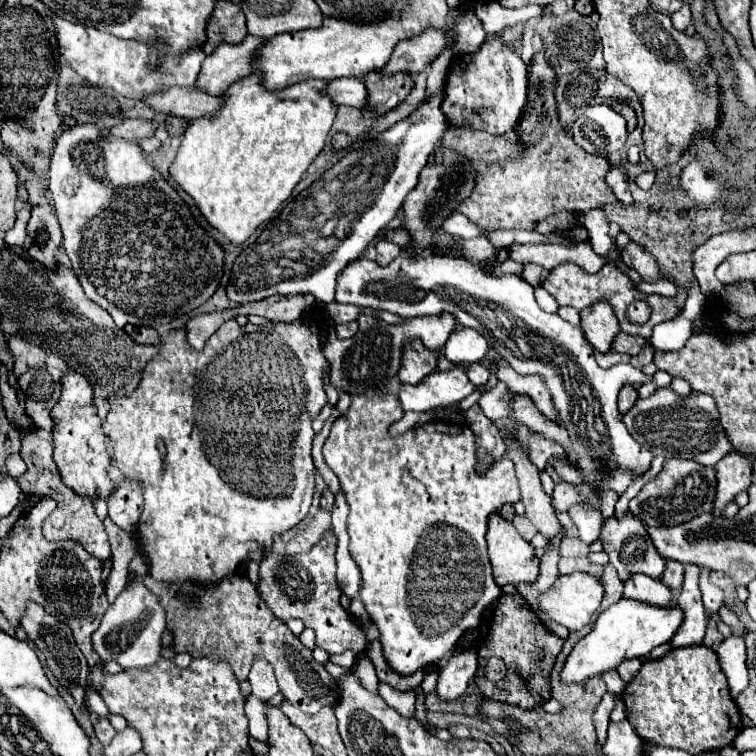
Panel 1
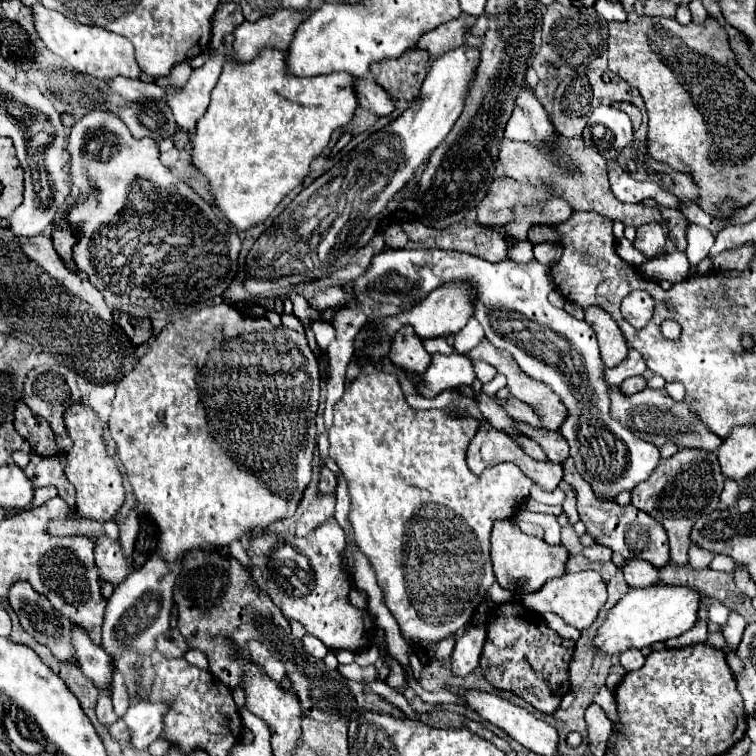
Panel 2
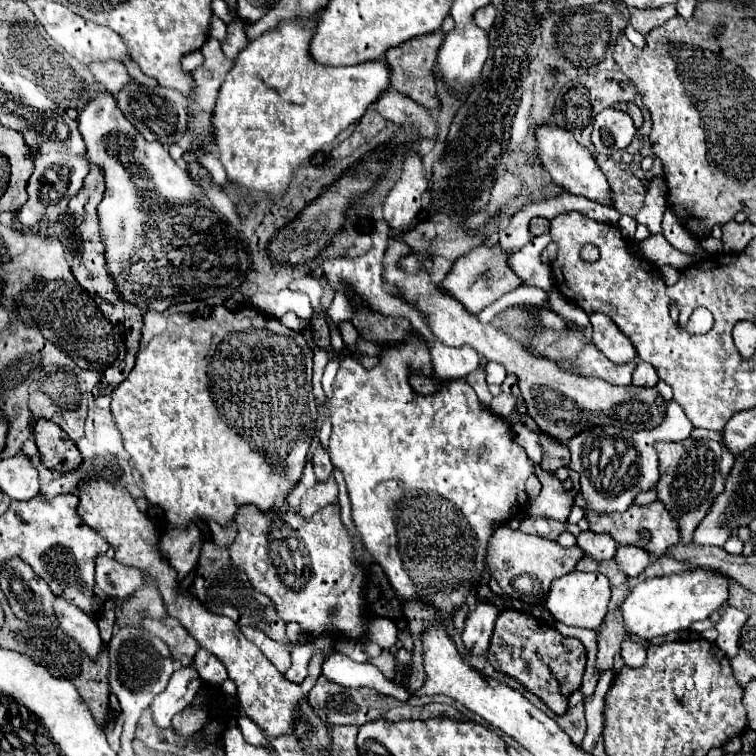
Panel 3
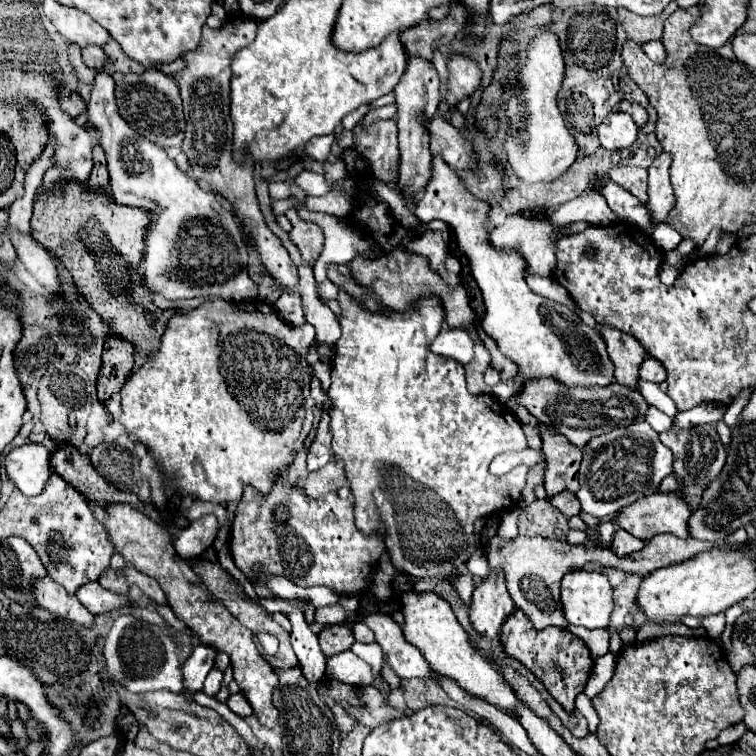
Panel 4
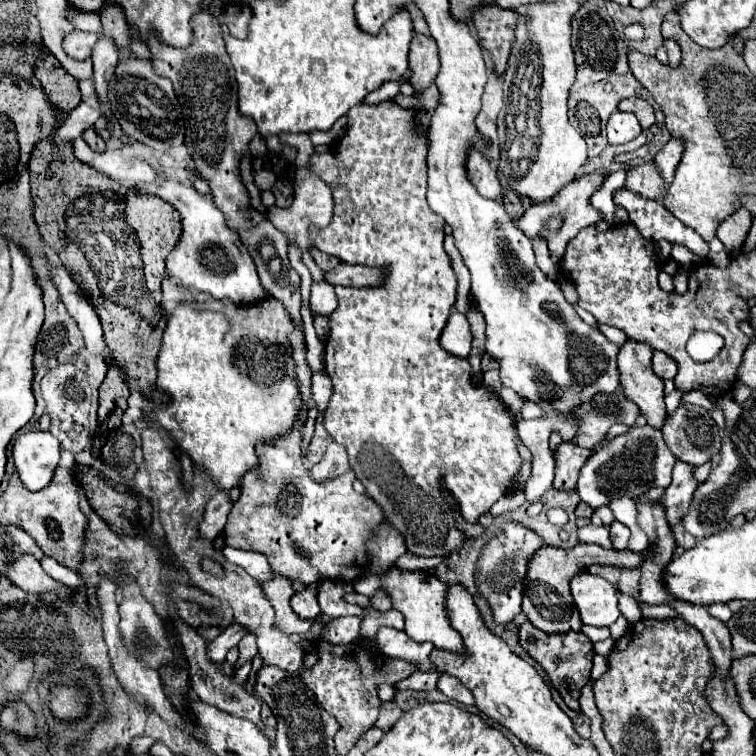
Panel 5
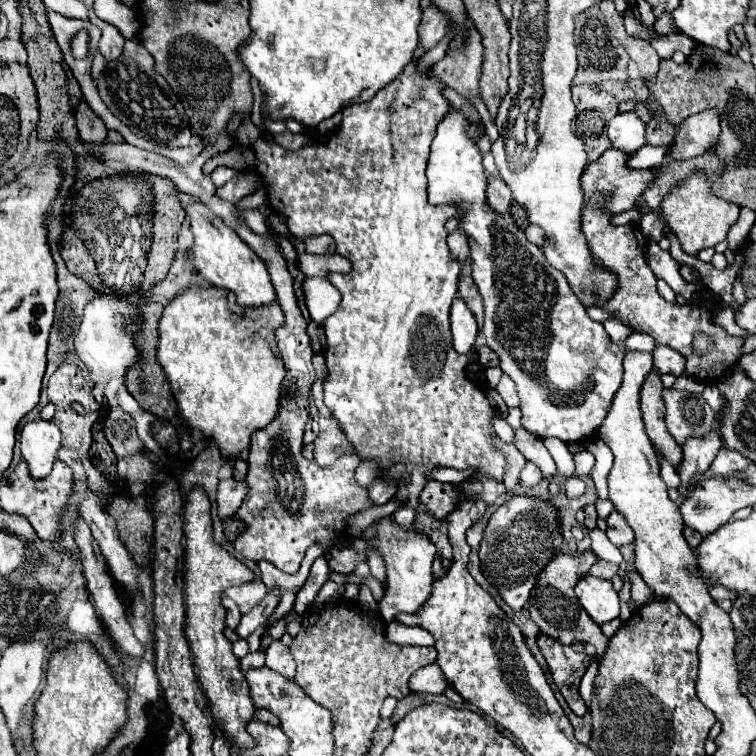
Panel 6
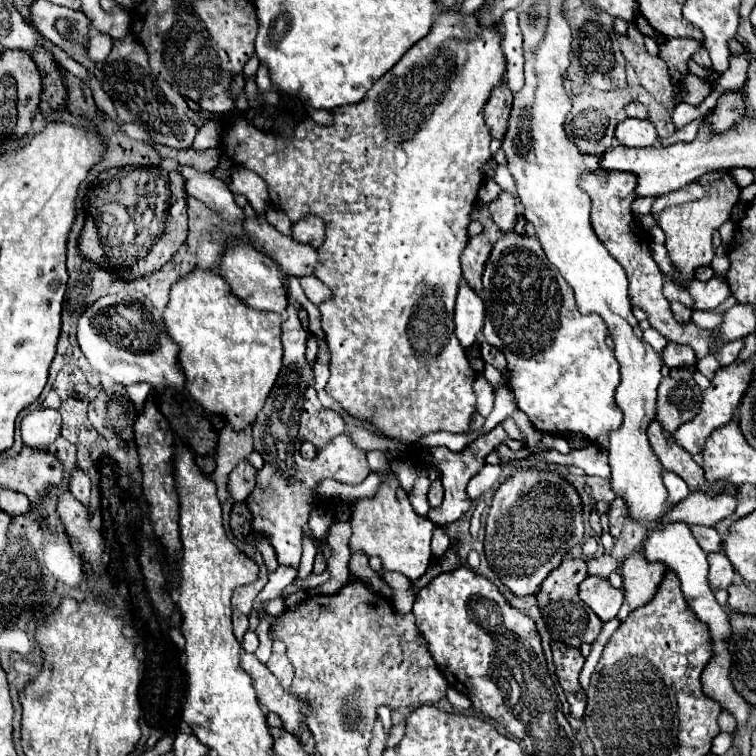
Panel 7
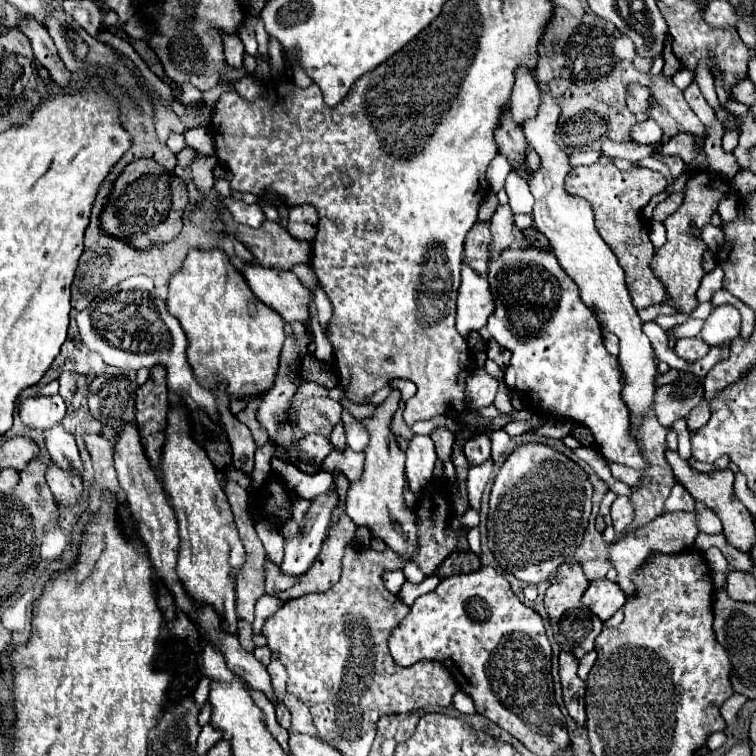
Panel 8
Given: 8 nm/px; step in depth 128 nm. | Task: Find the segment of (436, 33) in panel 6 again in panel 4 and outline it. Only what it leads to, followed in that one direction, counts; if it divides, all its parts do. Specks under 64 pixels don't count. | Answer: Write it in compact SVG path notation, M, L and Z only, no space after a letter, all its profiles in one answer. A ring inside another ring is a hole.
M408 58L408 68L394 88L396 92L396 104L398 104L398 142L400 142L400 182L402 190L410 198L416 194L420 188L424 188L430 180L430 162L432 162L432 152L430 152L430 132L428 132L428 122L438 114L438 104L442 102L440 98L440 78L430 60L424 58Z

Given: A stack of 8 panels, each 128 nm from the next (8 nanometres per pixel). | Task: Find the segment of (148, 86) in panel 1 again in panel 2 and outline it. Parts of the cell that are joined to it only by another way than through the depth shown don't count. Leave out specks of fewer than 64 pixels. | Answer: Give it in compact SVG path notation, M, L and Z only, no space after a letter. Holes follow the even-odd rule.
M40 2L32 6L32 12L34 12L34 26L36 26L36 32L42 38L42 42L54 54L62 56L68 64L72 64L72 68L76 68L78 72L86 72L96 78L112 78L118 74L128 76L128 78L140 76L140 68L134 58L132 42L126 40L124 36L112 34L110 30L102 30L96 26L78 24L78 22L66 18L64 14L58 14L56 10L44 8Z

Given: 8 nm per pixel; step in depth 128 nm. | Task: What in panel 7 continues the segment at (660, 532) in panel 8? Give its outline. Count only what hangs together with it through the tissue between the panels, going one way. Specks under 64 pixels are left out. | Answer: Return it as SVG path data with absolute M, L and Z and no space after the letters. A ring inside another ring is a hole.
M692 492L688 498L678 502L664 518L662 522L686 522L688 526L716 526L720 520L728 518L736 508L736 496L732 494L720 494L716 498L706 498L702 492ZM634 550L622 562L622 576L624 576L624 594L628 608L640 608L658 590L658 584L666 572L662 562L646 562L646 556L640 550Z

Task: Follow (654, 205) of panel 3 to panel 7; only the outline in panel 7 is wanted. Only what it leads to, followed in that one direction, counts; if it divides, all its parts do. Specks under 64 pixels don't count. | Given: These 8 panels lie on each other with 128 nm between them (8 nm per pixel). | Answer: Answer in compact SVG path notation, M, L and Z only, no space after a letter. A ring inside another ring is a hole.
M726 90L716 106L716 112L710 118L710 124L716 132L728 130L736 120L740 120L746 114L746 98L742 92Z

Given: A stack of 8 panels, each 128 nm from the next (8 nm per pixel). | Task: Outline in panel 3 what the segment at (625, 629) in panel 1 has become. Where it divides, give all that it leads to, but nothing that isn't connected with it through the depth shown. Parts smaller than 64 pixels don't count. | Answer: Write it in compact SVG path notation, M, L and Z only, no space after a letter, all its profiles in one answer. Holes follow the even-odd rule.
M696 568L678 574L648 578L632 588L628 598L624 600L624 626L630 634L646 640L654 636L664 636L668 632L688 630L692 622L704 620L712 612L720 610L728 602L728 596L728 578L722 576L718 570Z

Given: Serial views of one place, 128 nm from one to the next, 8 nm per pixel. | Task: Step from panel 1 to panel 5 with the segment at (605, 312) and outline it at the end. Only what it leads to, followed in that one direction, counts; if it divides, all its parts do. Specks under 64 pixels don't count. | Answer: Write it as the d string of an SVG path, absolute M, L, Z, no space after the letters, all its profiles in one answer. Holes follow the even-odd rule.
M628 340L624 346L620 346L618 368L620 368L620 384L624 388L626 398L630 398L640 408L640 414L646 418L648 426L662 430L666 420L664 380L658 378L652 370L652 348L648 344L638 344L634 340Z

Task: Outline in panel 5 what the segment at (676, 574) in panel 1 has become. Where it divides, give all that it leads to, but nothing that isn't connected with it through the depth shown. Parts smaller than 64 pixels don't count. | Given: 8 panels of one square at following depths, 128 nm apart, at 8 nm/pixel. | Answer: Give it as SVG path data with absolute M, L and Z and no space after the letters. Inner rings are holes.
M694 404L692 406L678 406L674 410L674 414L668 416L668 420L662 428L662 434L664 434L668 448L674 452L674 456L678 460L684 460L694 466L702 466L706 460L710 460L714 454L718 454L720 444L722 444L722 430L716 426L710 412L706 408L700 408Z

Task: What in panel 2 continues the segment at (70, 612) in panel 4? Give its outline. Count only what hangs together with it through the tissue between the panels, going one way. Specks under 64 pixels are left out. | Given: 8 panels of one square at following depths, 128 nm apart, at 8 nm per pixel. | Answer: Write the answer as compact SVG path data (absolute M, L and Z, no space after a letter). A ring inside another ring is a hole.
M72 624L72 642L76 650L76 660L82 672L98 686L98 690L112 690L112 660L96 646L82 626Z

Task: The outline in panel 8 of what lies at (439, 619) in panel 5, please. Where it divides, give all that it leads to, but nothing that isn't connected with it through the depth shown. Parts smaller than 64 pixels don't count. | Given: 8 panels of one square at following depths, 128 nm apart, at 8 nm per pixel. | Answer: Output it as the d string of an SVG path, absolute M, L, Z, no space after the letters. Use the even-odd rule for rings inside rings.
M392 390L390 396L376 406L374 414L370 418L360 420L370 436L370 442L366 446L366 460L364 460L364 472L358 482L350 482L348 494L346 494L346 514L354 520L356 526L368 526L370 532L376 538L382 538L388 548L392 548L398 554L412 554L416 550L416 520L414 512L404 504L404 450L400 450L394 432L390 430L392 416L398 410L400 392ZM408 562L402 572L404 572L404 576L406 576L408 582L422 582L422 580L426 578L426 576L422 574L422 570L416 566L416 562Z

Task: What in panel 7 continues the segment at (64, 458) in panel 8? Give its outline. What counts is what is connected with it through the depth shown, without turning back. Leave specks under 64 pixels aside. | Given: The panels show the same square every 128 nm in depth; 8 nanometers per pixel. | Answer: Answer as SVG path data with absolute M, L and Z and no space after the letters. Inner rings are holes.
M74 468L70 472L70 478L68 478L68 488L70 492L82 502L88 506L88 500L90 500L90 478L86 476L86 472L82 468Z

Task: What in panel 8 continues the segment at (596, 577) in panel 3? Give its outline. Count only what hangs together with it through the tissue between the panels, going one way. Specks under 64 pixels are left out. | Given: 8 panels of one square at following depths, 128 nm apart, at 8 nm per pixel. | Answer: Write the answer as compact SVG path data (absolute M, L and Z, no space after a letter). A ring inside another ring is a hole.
M604 578L604 580L590 582L582 602L590 610L594 610L594 614L600 616L600 620L608 620L616 610L624 606L626 594L616 582L610 582L608 578Z

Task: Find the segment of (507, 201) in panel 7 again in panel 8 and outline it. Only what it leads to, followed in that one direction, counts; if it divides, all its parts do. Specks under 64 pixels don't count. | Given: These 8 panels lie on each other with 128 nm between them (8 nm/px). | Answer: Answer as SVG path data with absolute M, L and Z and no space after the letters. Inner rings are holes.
M500 204L496 212L492 214L490 222L490 234L492 234L492 246L490 246L490 258L498 258L502 250L510 248L514 242L514 218L508 204Z

